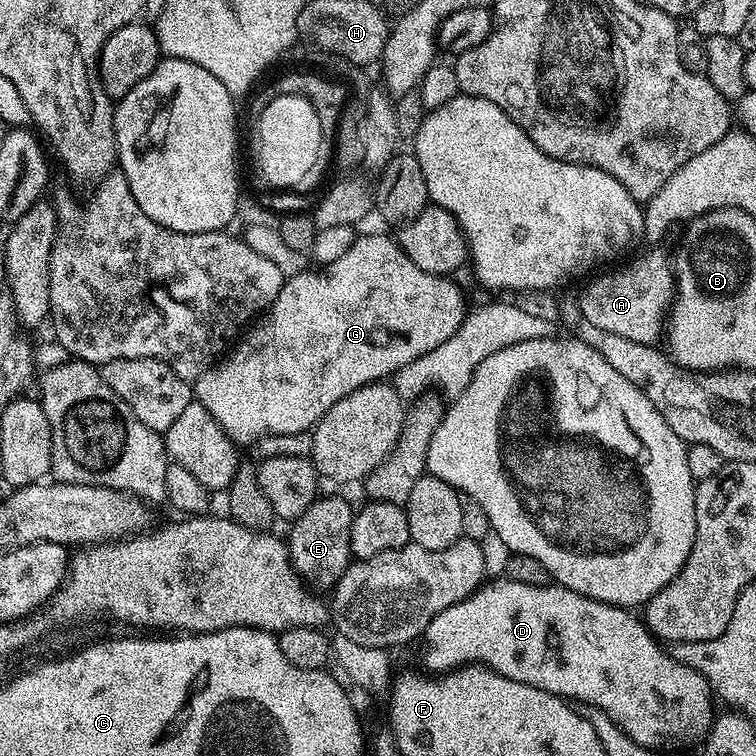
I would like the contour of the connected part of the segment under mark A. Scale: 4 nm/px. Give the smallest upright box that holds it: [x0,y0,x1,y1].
[579,252,674,344]

